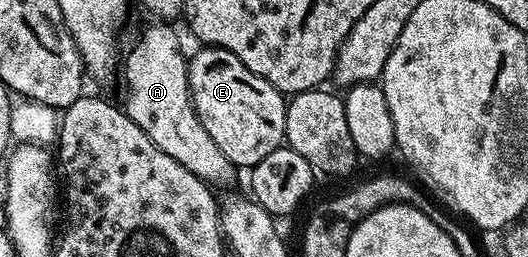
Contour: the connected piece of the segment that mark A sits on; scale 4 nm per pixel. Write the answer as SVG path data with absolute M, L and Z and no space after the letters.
M154 24L142 34L142 39L134 46L130 55L125 55L124 70L126 66L126 103L124 109L130 117L164 152L172 156L176 164L184 164L192 176L211 188L230 186L234 182L236 167L233 162L216 148L216 140L204 132L198 114L194 111L194 103L190 101L190 85L186 76L188 65L187 55L182 55L178 47L178 38L174 35L173 25Z

